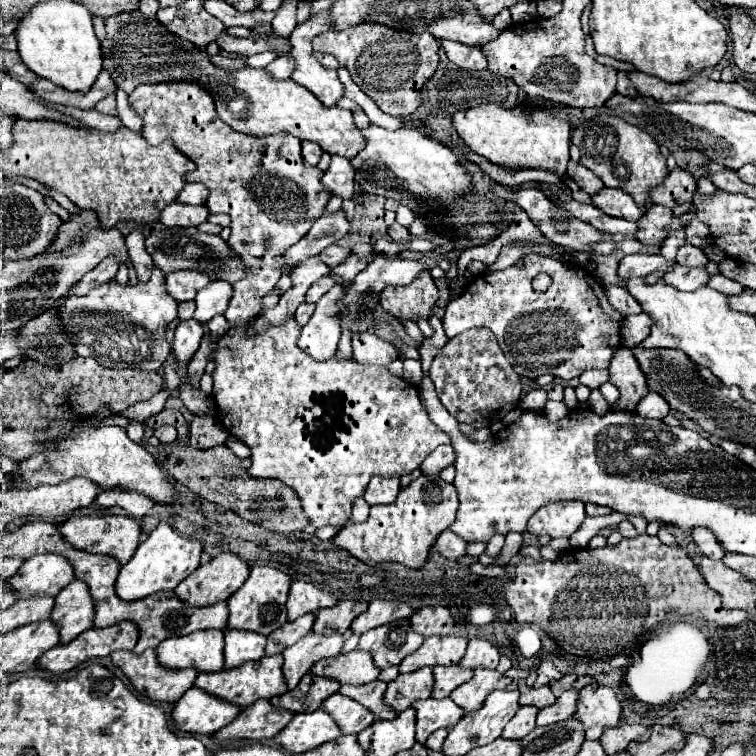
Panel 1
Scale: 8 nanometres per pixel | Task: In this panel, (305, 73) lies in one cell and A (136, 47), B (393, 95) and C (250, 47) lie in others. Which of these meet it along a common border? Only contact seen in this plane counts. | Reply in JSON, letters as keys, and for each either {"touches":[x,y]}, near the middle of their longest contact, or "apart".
{"A":{"touches":[311,92]},"B":{"touches":[318,35]},"C":{"touches":[290,43]}}

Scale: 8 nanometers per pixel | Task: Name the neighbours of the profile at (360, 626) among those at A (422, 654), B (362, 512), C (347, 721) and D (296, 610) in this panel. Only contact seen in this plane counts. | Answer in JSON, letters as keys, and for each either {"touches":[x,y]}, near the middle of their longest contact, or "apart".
{"A":"apart","B":"apart","C":"apart","D":"apart"}

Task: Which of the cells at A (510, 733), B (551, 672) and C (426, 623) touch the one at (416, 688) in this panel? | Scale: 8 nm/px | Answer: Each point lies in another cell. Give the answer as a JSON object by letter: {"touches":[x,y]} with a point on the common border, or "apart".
{"A":"apart","B":"apart","C":"apart"}

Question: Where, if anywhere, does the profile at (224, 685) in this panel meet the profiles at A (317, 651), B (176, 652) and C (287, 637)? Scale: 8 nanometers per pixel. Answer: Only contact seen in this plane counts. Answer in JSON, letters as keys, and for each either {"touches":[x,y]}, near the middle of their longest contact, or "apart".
{"A":{"touches":[282,672]},"B":{"touches":[210,672]},"C":{"touches":[273,655]}}

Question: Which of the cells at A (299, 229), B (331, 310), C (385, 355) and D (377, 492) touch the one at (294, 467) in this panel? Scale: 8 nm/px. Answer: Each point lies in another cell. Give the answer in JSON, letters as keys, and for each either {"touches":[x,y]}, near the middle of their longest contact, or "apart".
{"A":{"touches":[239,324]},"B":{"touches":[307,353]},"C":{"touches":[368,363]},"D":{"touches":[377,475]}}

